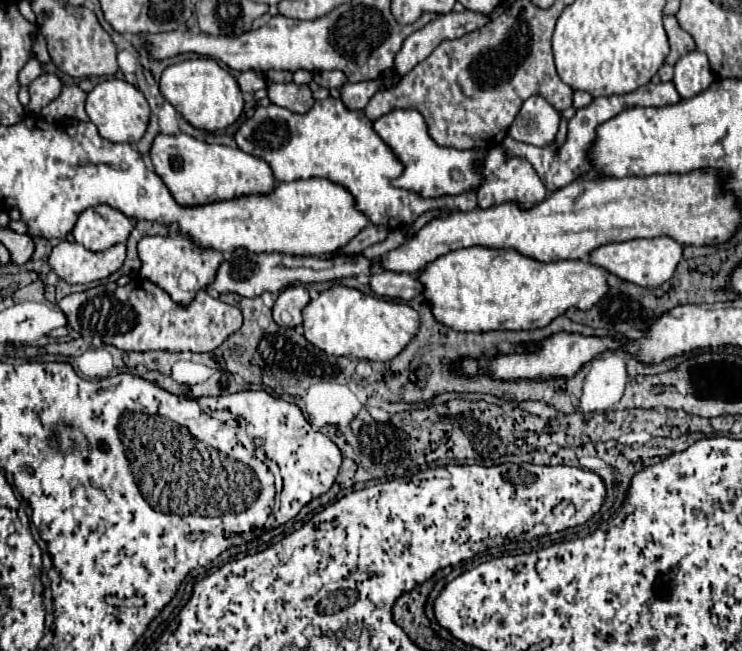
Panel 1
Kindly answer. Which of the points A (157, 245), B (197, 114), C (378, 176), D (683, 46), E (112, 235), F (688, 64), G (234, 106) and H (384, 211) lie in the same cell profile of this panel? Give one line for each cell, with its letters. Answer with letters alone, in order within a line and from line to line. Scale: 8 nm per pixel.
A
B G
C H
D
E
F

